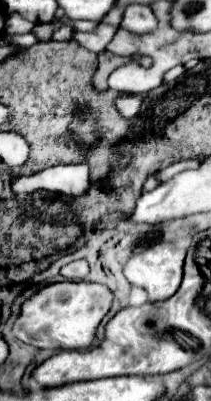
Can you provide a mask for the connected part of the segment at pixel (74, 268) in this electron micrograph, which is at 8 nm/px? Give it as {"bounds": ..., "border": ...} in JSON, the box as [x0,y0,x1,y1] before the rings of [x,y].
{"bounds":[62,261,88,279],"border":[[[74,261],[66,267],[62,267],[62,273],[64,273],[64,277],[70,277],[70,279],[82,279],[88,273],[88,263],[86,261]]]}

